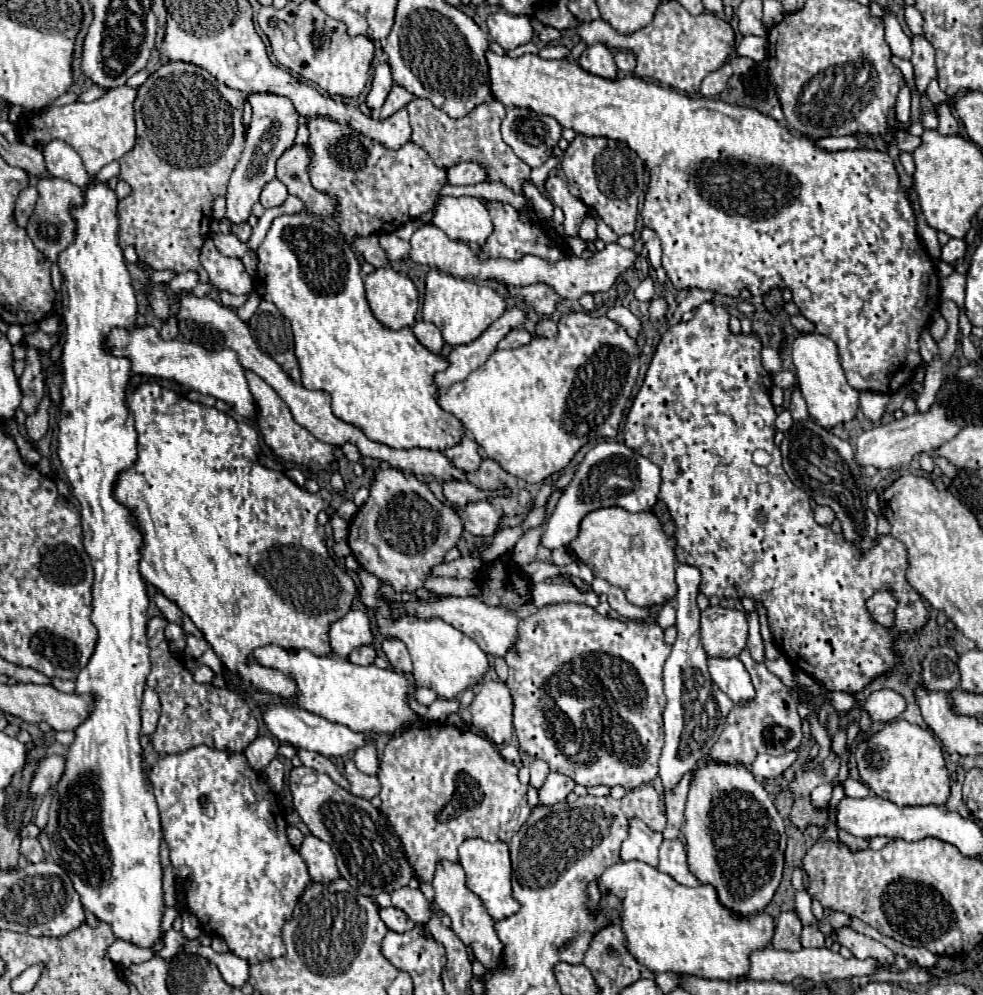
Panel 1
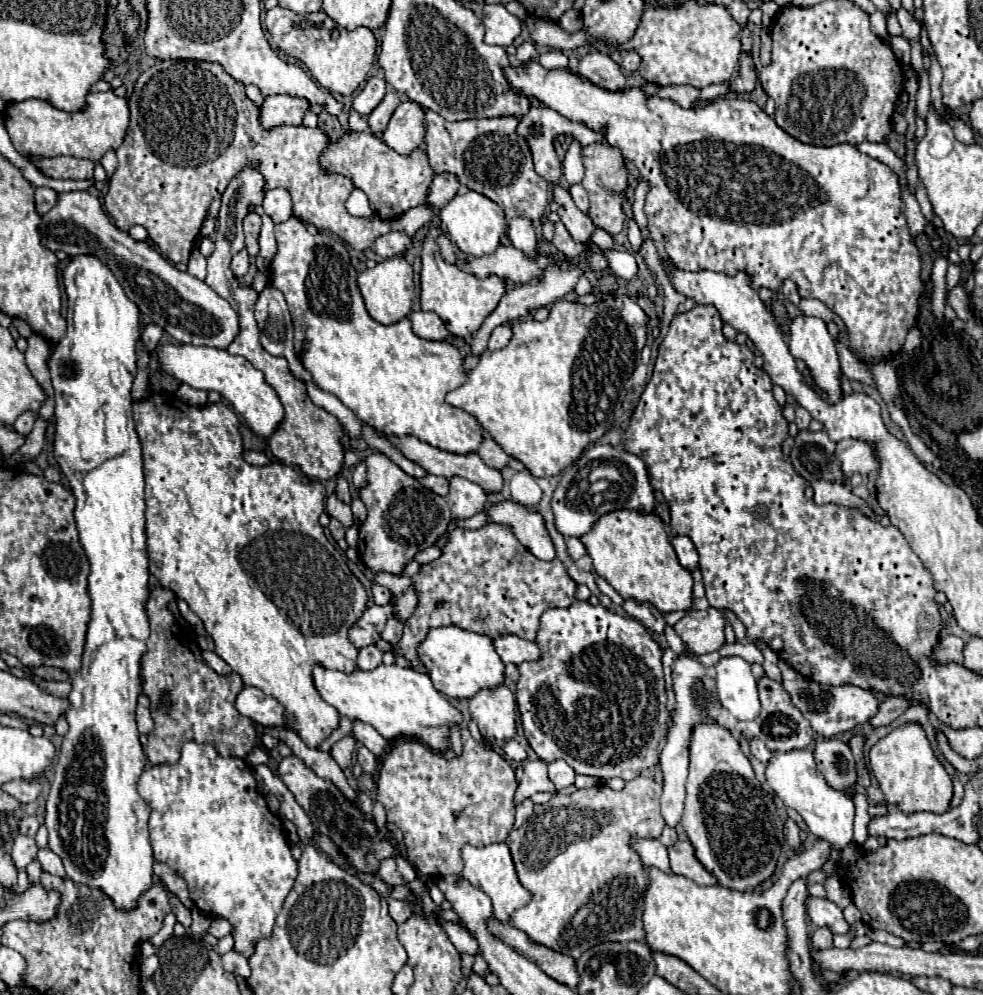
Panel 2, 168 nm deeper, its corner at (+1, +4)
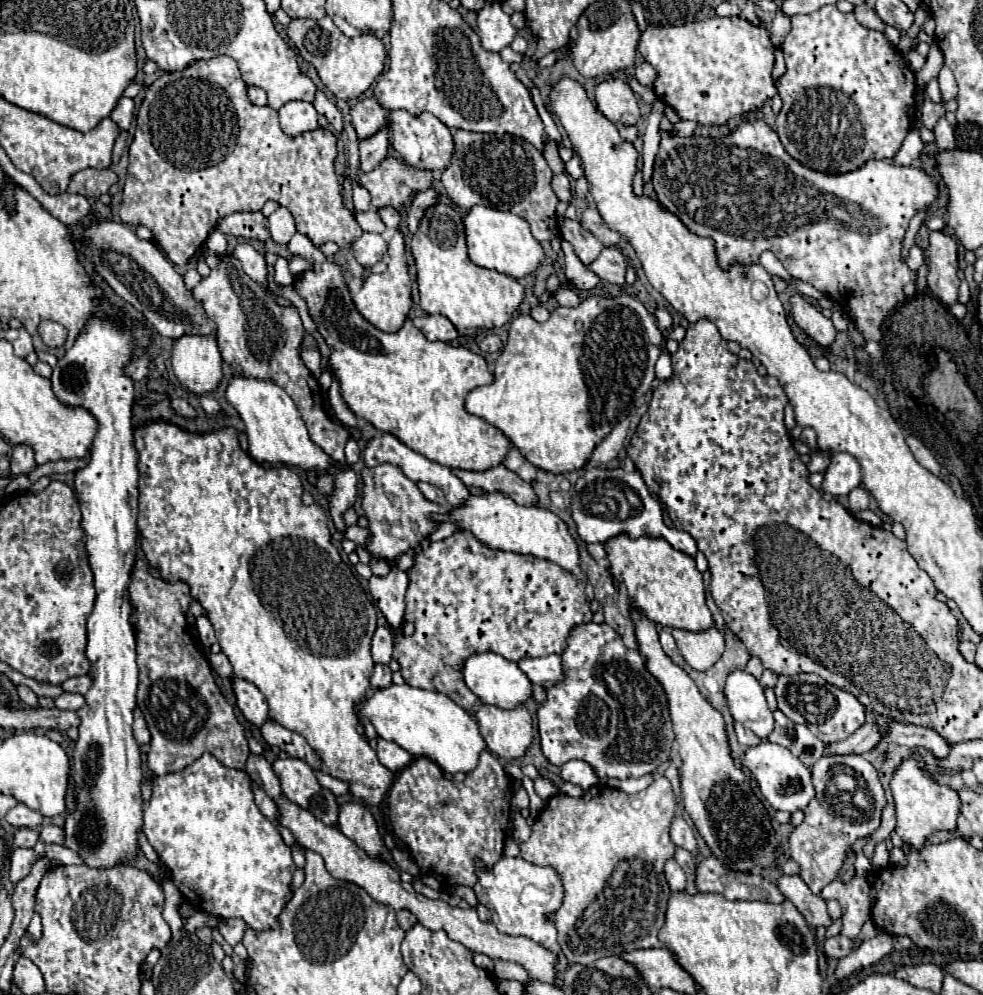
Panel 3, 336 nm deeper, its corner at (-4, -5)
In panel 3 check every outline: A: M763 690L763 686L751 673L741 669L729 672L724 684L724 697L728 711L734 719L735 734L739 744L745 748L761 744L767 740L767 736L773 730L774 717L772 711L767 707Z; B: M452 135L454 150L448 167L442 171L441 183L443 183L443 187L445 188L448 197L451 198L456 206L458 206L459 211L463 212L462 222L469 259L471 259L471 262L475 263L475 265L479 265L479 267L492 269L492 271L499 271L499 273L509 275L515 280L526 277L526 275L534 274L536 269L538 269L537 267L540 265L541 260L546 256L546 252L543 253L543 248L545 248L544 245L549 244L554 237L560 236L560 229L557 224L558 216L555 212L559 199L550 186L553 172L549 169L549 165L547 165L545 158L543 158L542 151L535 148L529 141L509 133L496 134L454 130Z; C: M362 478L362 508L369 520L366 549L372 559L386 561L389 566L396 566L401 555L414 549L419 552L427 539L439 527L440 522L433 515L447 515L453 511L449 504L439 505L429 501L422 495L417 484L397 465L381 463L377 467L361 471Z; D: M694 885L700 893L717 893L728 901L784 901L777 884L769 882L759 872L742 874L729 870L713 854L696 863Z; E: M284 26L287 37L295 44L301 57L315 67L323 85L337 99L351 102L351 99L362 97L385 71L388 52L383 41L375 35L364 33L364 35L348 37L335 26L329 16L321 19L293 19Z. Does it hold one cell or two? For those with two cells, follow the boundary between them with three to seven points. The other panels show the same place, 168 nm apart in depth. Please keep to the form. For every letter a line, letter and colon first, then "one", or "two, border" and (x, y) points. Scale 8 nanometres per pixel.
A: two, border (734, 722), (739, 722), (751, 730), (762, 741)
B: two, border (463, 212), (475, 204), (508, 210), (520, 216), (528, 225), (532, 236), (543, 245)
C: one
D: one
E: one

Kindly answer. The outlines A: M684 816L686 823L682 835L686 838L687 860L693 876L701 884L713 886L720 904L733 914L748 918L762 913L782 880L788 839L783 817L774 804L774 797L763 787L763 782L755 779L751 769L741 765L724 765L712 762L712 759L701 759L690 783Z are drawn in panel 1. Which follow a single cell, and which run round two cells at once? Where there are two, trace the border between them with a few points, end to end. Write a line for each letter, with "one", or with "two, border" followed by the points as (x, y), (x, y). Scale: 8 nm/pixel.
A: one

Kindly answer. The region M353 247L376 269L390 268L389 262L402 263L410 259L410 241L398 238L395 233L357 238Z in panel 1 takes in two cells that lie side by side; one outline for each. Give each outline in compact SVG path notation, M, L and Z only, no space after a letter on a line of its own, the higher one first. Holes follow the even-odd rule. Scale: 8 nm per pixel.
M381 233L378 238L390 262L402 263L410 259L410 241L398 238L395 233Z
M369 235L354 240L353 247L363 256L363 259L377 268L390 268L390 260L381 248L378 235Z

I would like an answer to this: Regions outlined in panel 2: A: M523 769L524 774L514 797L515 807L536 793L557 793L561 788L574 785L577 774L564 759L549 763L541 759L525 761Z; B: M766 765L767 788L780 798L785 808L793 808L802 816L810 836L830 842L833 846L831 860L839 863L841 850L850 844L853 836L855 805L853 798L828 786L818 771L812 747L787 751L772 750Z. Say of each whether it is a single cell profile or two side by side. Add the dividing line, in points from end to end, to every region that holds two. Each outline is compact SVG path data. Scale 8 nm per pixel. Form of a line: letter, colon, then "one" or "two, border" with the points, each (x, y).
A: two, border (548, 763), (549, 779), (558, 791)
B: one

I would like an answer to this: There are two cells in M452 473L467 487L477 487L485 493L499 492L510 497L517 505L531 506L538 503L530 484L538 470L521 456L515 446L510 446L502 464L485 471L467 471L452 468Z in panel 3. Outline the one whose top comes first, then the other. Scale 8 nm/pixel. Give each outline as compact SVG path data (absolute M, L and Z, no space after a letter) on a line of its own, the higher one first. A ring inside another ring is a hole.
M510 446L506 457L502 460L502 465L517 474L523 481L533 482L538 473L538 470L521 456L515 446Z
M502 464L485 471L467 471L452 468L452 473L467 487L477 487L485 493L499 492L510 497L517 505L531 506L538 503L536 494L528 481L523 481Z

